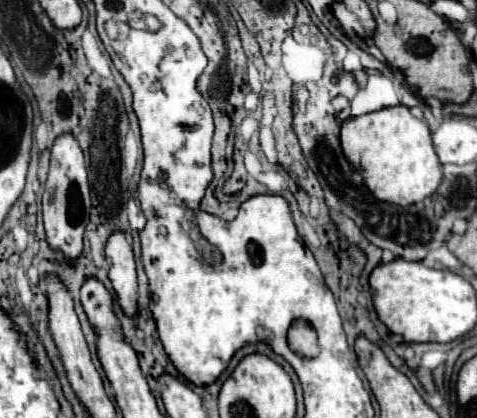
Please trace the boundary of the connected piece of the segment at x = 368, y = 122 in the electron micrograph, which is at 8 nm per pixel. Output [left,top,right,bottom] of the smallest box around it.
[340,105,442,207]

